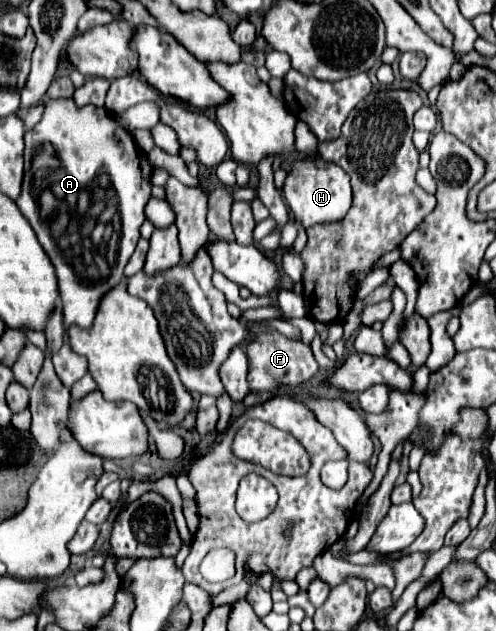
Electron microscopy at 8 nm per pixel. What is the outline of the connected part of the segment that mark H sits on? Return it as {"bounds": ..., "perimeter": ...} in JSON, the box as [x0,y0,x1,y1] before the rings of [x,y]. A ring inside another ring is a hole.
{"bounds":[284,156,352,228],"perimeter":[[[318,156],[296,160],[284,184],[284,198],[294,214],[294,220],[298,220],[304,228],[310,228],[316,224],[338,222],[344,218],[344,214],[352,206],[350,176],[338,164],[324,162]]]}

